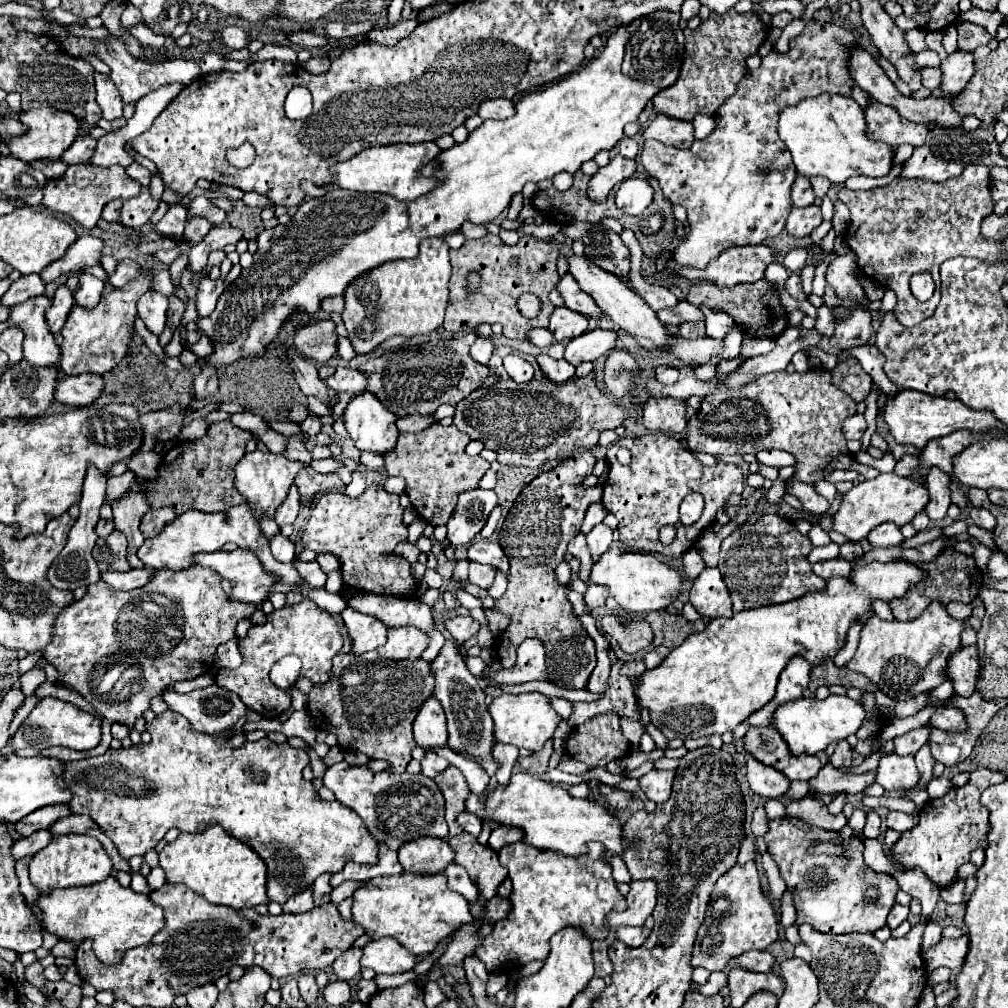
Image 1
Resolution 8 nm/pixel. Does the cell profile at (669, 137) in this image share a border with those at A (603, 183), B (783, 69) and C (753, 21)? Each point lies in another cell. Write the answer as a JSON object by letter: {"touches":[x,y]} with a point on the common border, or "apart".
{"A":"apart","B":{"touches":[670,144]},"C":{"touches":[673,118]}}

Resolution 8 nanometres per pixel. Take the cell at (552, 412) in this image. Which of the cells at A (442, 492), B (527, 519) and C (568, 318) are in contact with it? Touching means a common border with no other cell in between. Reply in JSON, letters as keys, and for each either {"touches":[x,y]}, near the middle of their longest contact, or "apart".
{"A":{"touches":[462,431]},"B":{"touches":[573,451]},"C":"apart"}

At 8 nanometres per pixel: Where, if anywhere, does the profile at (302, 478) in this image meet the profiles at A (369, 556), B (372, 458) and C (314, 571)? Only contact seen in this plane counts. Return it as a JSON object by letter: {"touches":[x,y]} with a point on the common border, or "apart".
{"A":{"touches":[331,490]},"B":"apart","C":"apart"}

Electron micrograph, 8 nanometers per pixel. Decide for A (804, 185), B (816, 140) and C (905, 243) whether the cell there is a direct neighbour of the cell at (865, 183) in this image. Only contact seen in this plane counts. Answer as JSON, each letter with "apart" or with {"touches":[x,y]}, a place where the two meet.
{"A":"apart","B":{"touches":[867,176]},"C":{"touches":[870,188]}}

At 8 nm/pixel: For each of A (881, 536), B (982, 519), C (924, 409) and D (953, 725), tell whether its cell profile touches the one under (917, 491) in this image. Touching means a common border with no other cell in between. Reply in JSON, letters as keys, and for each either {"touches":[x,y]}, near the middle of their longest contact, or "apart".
{"A":{"touches":[882,523]},"B":"apart","C":"apart","D":"apart"}

